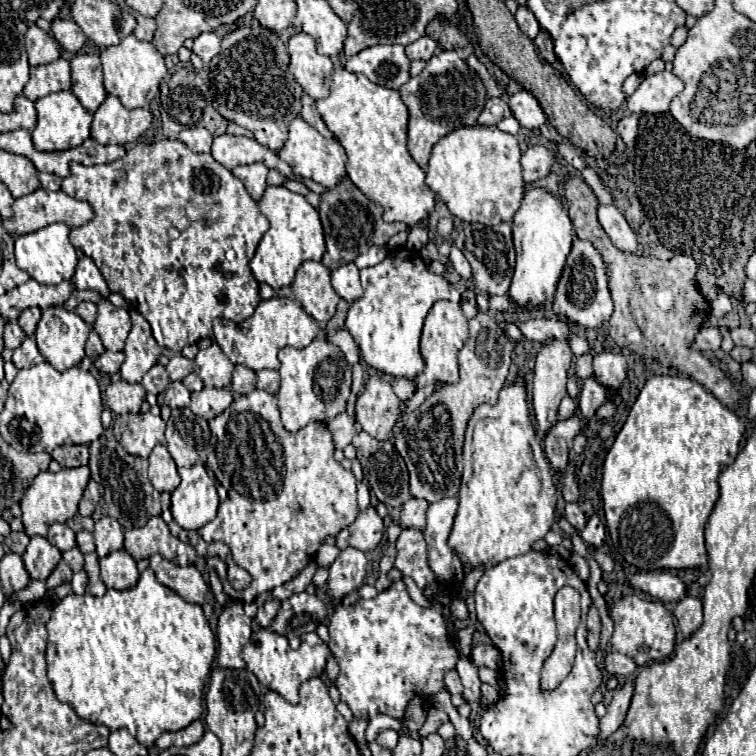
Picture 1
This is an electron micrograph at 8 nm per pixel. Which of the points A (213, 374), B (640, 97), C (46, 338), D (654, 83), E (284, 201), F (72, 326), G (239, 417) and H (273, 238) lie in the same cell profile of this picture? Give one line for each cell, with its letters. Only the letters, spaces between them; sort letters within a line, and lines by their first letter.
A
B D
C F
E H
G

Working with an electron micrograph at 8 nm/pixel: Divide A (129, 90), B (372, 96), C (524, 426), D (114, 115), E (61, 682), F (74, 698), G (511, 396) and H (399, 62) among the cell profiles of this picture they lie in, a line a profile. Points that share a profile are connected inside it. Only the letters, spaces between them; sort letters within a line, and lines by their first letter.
A
B
C G
D
E F
H

